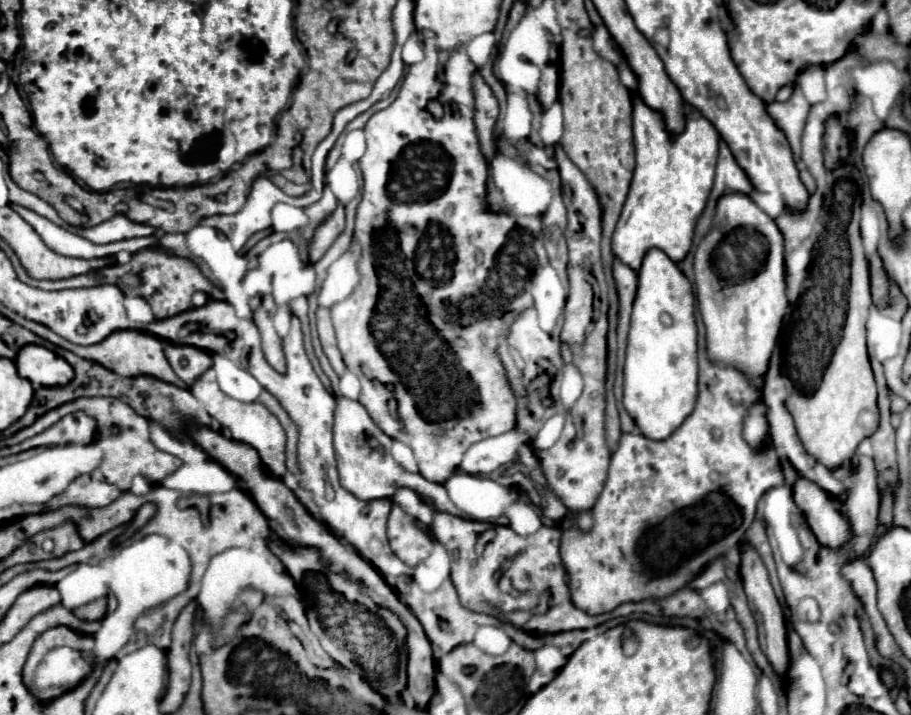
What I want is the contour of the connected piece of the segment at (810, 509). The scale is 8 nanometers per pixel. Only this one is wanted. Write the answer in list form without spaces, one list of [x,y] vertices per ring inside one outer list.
[[[798,475],[792,487],[792,499],[806,515],[810,529],[822,545],[840,547],[850,537],[848,523],[842,513],[838,513],[836,501],[832,501],[830,495],[822,491],[816,483]]]

